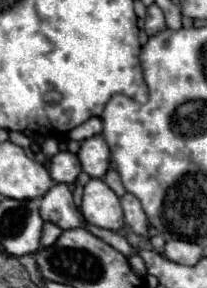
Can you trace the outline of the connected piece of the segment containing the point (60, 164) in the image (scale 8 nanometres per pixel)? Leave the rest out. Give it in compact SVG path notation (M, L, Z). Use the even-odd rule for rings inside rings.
M60 151L56 153L50 163L48 163L48 171L50 171L50 177L56 181L56 183L74 183L78 173L82 171L80 169L80 163L78 163L78 157L70 151Z

